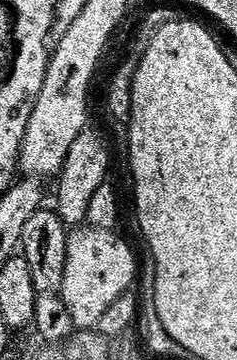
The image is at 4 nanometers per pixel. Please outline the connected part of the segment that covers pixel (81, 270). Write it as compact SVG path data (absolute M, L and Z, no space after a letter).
M75 228L68 233L61 297L79 330L95 328L100 316L128 293L135 278L135 258L130 248L115 236L90 228Z

